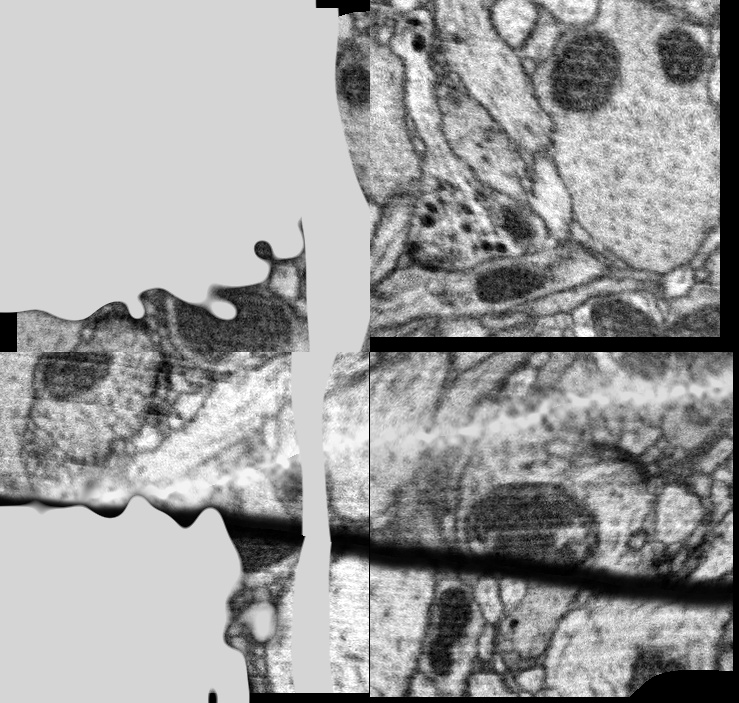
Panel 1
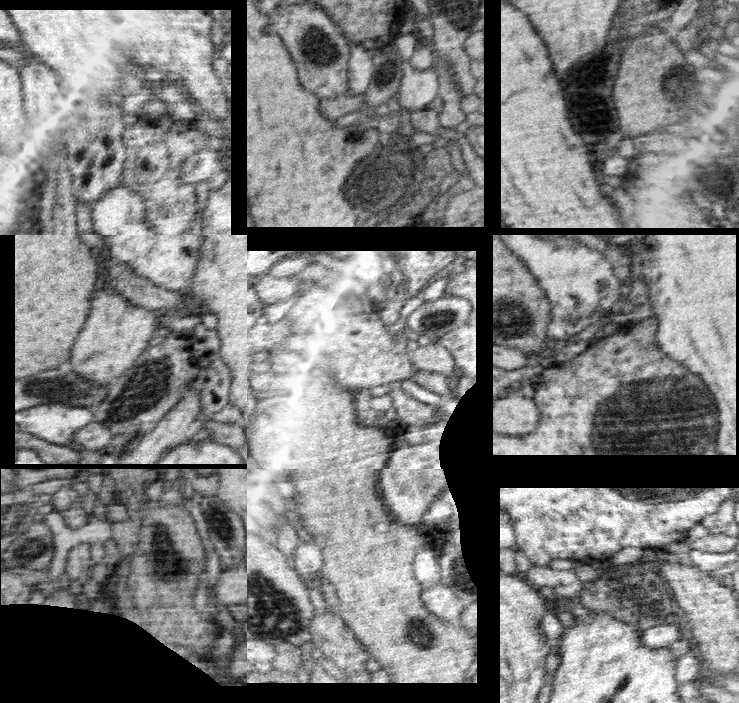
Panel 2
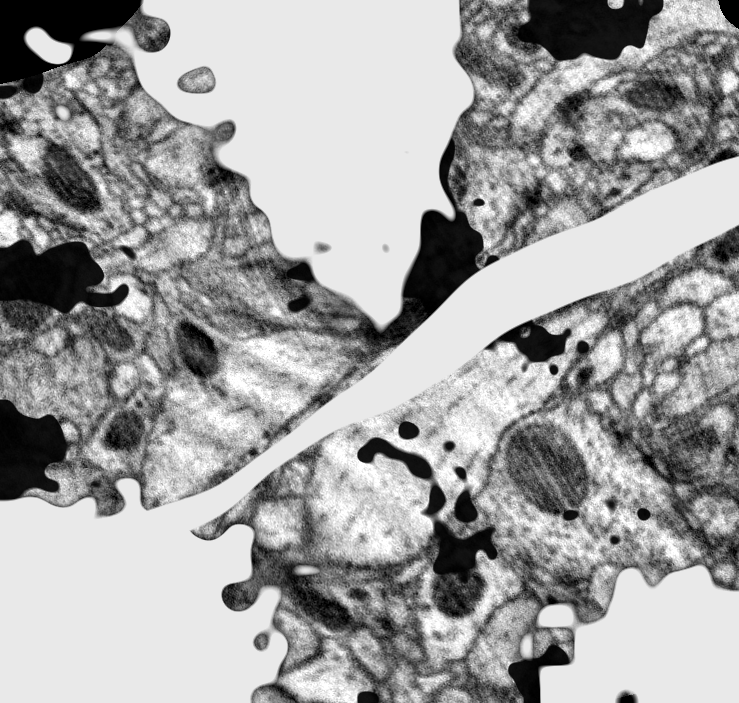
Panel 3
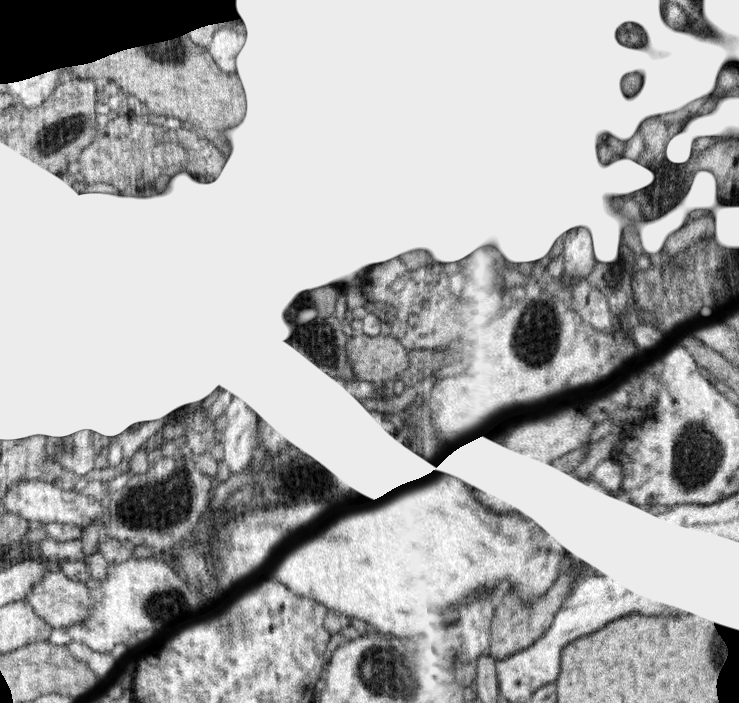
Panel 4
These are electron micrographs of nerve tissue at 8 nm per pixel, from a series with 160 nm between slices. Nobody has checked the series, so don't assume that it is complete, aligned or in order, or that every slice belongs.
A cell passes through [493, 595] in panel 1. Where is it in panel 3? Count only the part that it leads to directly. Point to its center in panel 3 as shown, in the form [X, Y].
[674, 329]

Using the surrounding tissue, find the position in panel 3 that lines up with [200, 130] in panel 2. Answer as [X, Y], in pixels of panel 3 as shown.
[567, 104]

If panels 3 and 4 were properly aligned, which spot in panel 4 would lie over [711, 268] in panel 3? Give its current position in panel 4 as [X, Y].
[22, 574]

